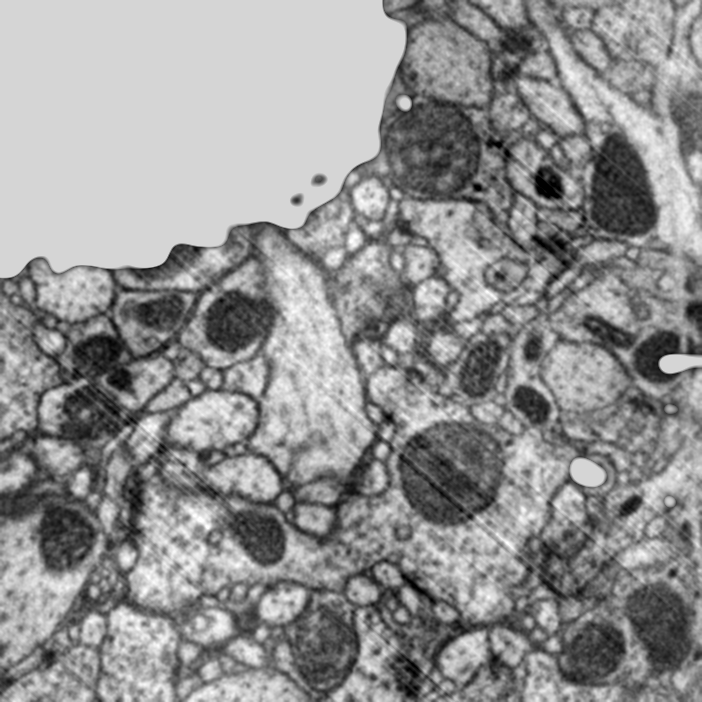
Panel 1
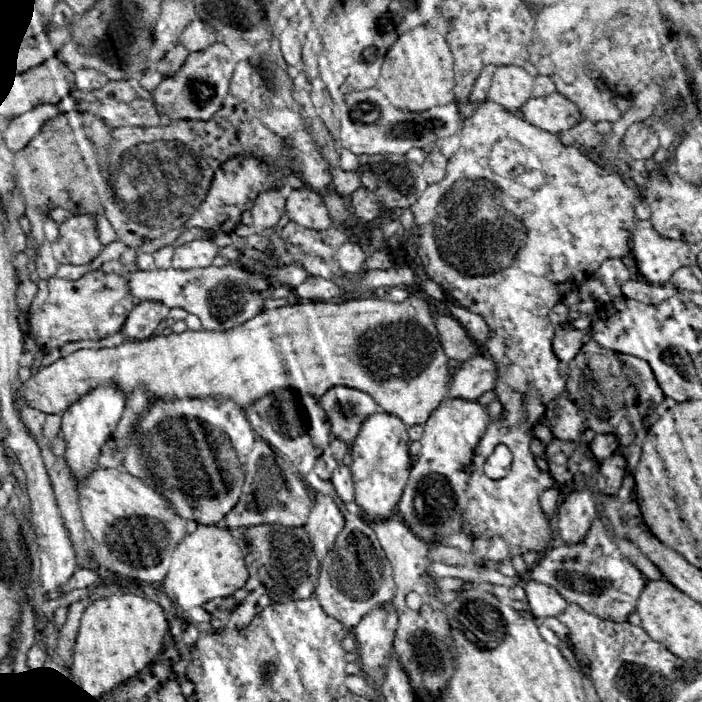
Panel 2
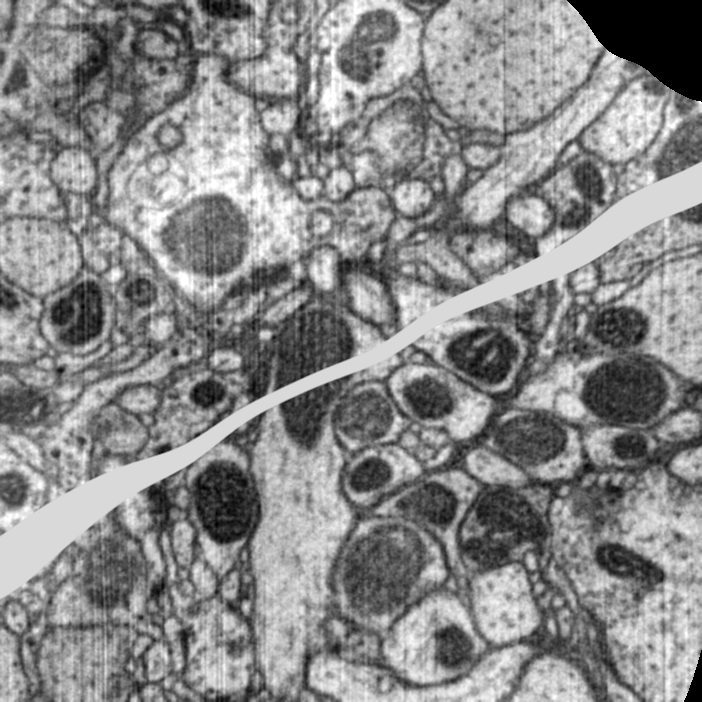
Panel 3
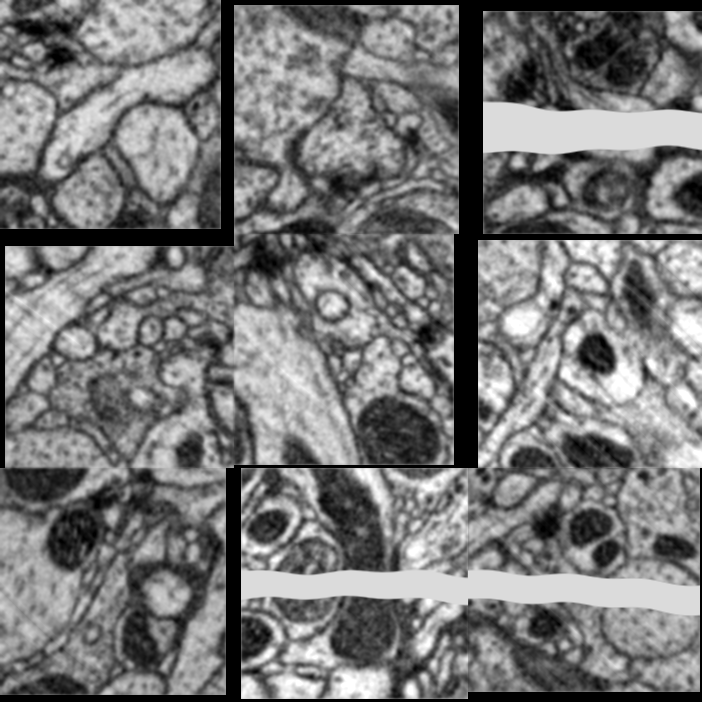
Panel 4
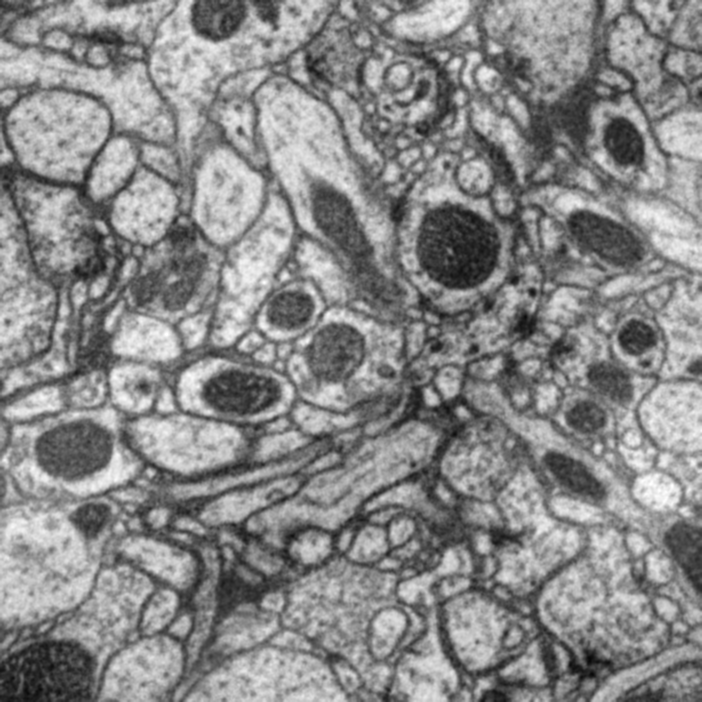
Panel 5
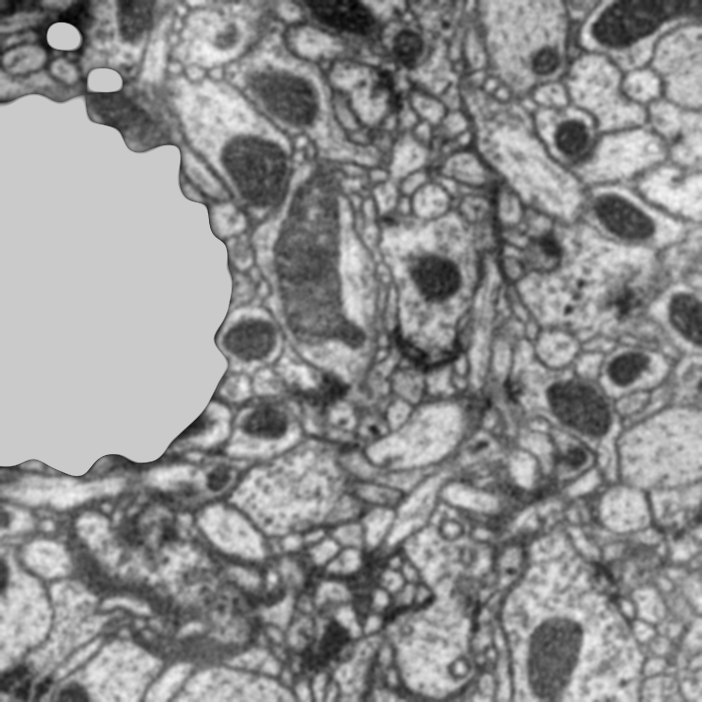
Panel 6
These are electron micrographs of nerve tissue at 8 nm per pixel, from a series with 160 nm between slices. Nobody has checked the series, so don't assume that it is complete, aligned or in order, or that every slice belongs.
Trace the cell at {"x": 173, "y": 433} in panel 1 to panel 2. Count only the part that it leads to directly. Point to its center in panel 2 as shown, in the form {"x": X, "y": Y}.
{"x": 381, "y": 465}

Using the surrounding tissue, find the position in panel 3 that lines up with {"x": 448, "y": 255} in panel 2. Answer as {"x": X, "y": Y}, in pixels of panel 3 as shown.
{"x": 232, "y": 272}

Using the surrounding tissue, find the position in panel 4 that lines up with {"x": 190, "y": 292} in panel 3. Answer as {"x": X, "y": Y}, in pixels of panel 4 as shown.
{"x": 488, "y": 635}

